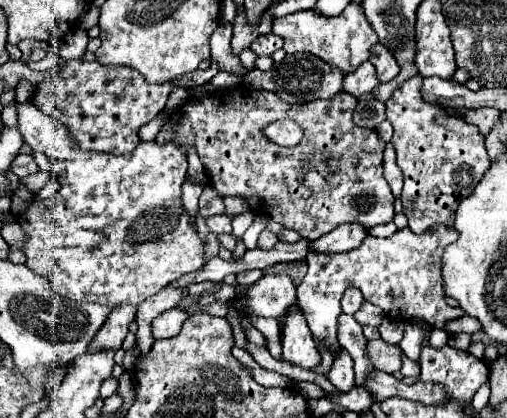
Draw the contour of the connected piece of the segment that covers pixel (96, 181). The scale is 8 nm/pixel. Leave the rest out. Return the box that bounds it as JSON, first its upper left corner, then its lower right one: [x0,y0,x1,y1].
[17,103,205,307]

